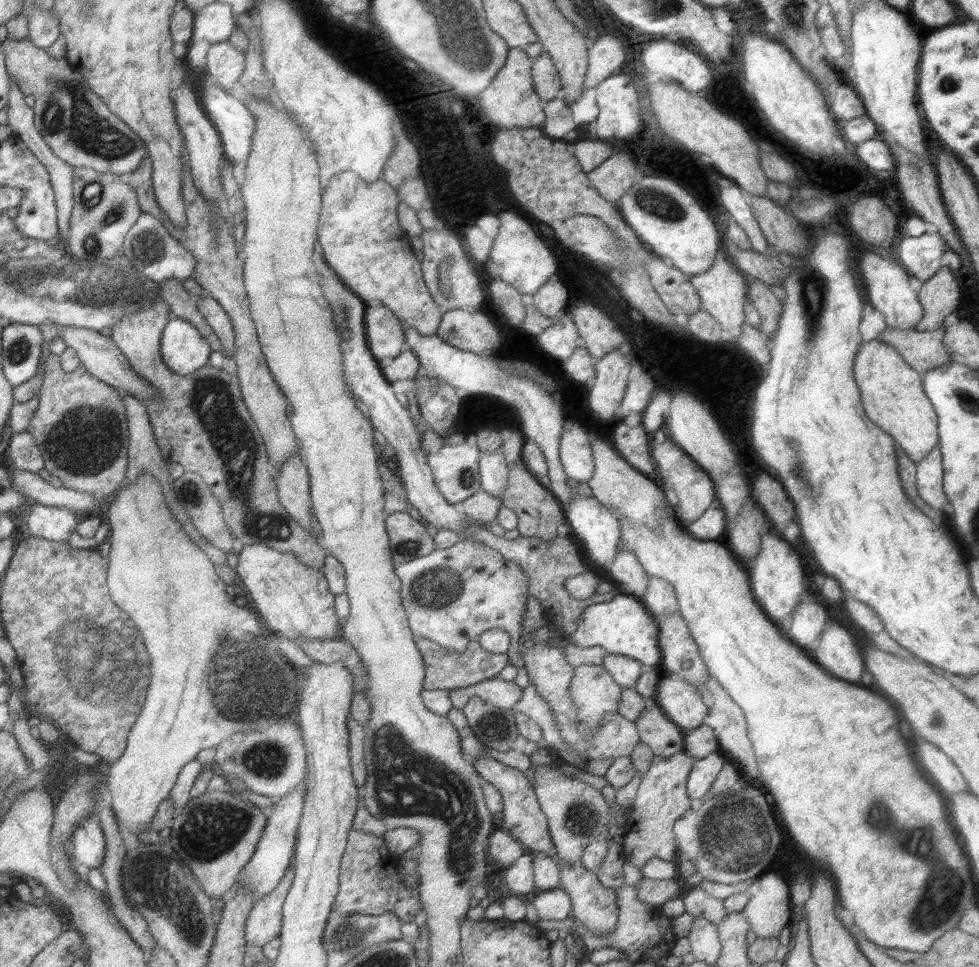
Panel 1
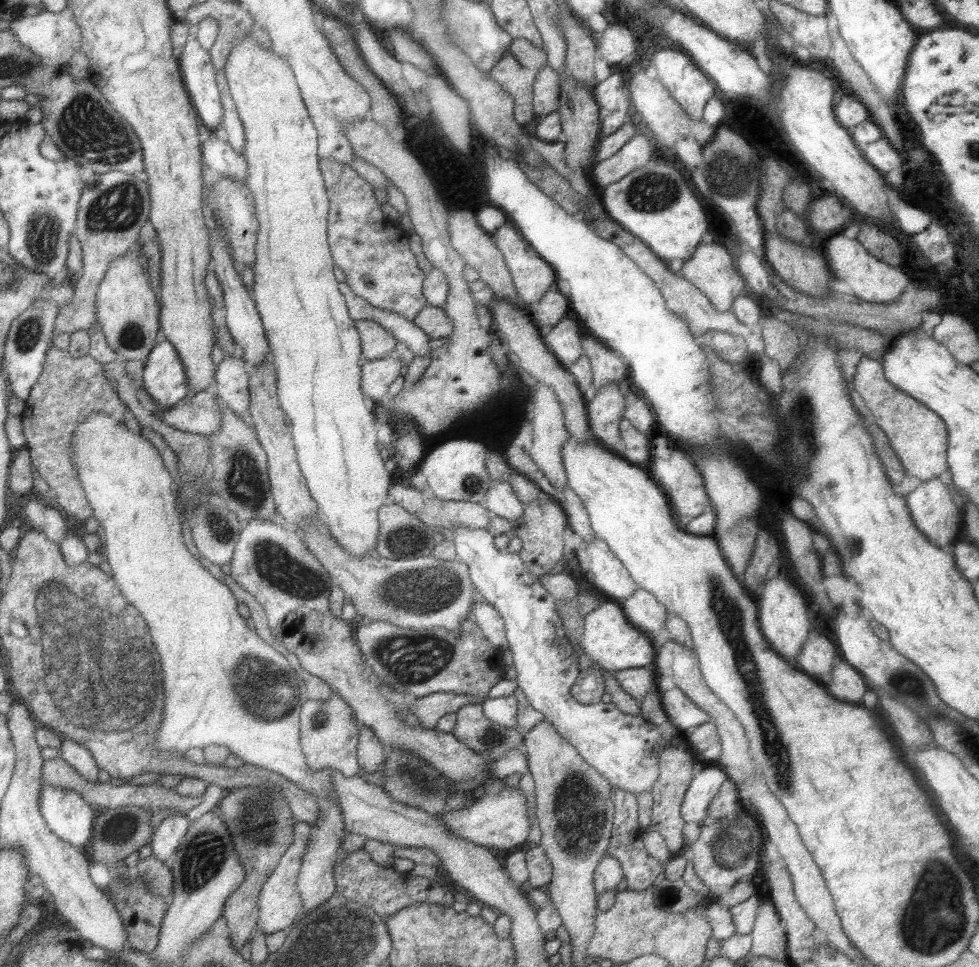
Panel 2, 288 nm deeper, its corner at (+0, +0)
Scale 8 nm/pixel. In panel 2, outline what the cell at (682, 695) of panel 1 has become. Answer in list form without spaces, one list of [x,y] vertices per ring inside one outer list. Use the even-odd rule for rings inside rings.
[[[673,688],[673,690],[667,690],[661,694],[661,704],[663,704],[663,710],[665,714],[669,716],[667,720],[681,732],[681,736],[685,734],[687,728],[691,726],[699,726],[699,724],[705,724],[709,722],[709,714],[705,714],[701,708],[697,708],[687,696],[685,692],[681,692],[679,688]]]

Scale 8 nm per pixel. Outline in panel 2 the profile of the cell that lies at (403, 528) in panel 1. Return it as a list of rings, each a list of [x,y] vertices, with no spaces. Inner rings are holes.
[[[387,504],[379,508],[379,538],[375,542],[373,554],[389,560],[405,560],[429,556],[435,548],[433,530],[421,524],[415,516],[399,508],[397,504]]]

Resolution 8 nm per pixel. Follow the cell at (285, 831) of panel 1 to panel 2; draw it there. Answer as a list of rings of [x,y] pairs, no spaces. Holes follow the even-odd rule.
[[[335,692],[327,700],[303,700],[301,702],[301,750],[313,772],[319,770],[339,770],[343,776],[357,776],[361,772],[357,762],[357,744],[361,726],[355,724],[351,706]]]

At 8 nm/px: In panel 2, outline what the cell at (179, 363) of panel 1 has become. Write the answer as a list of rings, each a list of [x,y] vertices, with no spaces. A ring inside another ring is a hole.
[[[159,340],[149,352],[141,374],[141,388],[159,410],[167,410],[187,398],[187,378],[169,340]]]

